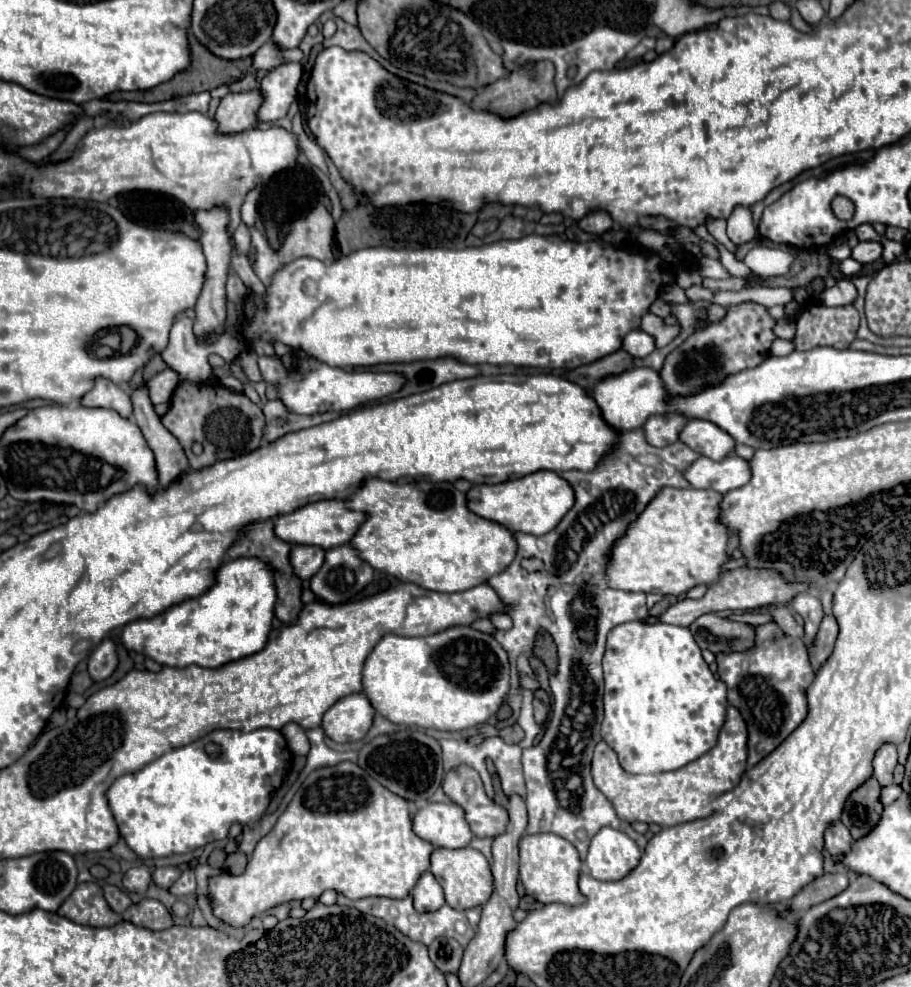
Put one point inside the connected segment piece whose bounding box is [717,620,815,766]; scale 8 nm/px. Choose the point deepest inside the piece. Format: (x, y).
(767, 684)

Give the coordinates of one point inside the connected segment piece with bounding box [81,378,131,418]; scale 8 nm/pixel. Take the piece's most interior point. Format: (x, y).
(105, 394)

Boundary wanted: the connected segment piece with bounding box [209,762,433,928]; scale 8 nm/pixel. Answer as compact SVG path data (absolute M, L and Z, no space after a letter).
M341 762L337 766L313 770L289 802L287 810L279 816L273 830L257 842L245 872L235 876L223 870L209 878L213 914L233 928L243 928L257 914L263 914L277 904L305 898L317 900L325 890L335 890L349 900L367 896L405 898L419 876L429 870L429 856L433 852L433 846L415 836L411 830L415 810L415 802L395 796L373 778L363 778L361 768L355 762Z

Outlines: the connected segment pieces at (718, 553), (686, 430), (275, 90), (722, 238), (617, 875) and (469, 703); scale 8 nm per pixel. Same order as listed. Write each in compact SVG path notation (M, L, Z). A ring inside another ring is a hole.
M663 488L651 506L619 536L607 558L603 578L613 590L685 594L697 584L713 584L725 562L729 530L717 522L721 494L697 488Z
M689 420L683 426L679 440L697 454L707 456L711 460L725 458L729 452L733 452L735 446L735 440L725 430L707 420Z
M283 62L269 70L257 84L261 94L261 106L257 110L257 120L253 128L261 122L277 122L287 116L291 102L297 98L297 86L303 76L303 68L297 62Z
M707 220L707 230L713 234L713 238L717 238L719 242L723 242L729 250L737 250L735 248L735 244L731 244L729 242L729 238L727 238L727 234L725 234L725 220Z
M601 828L587 852L587 870L597 880L621 880L641 858L635 840L615 828Z
M451 626L415 638L385 634L365 660L361 684L363 694L369 698L375 712L393 724L435 730L467 730L489 720L501 706L509 690L509 660L491 634L473 630L471 626Z

